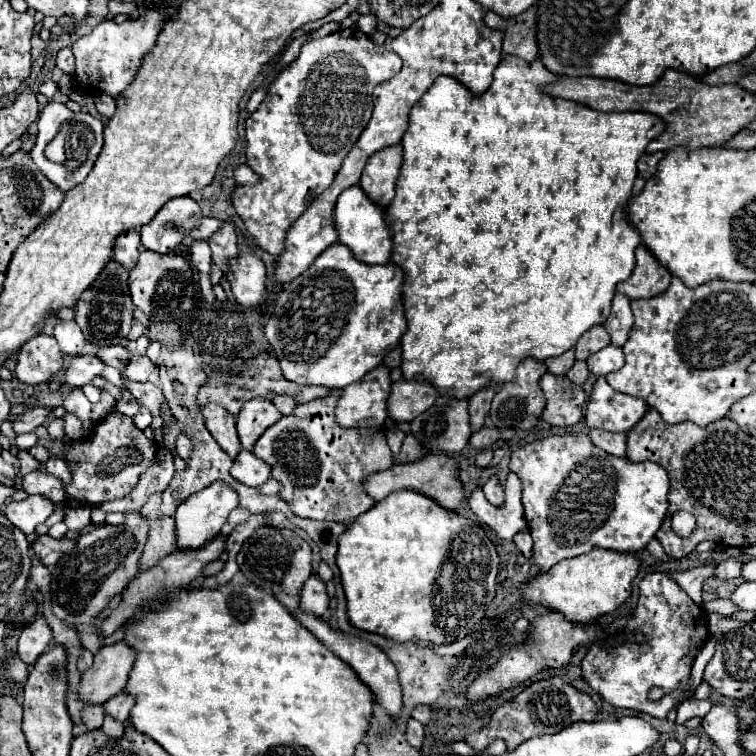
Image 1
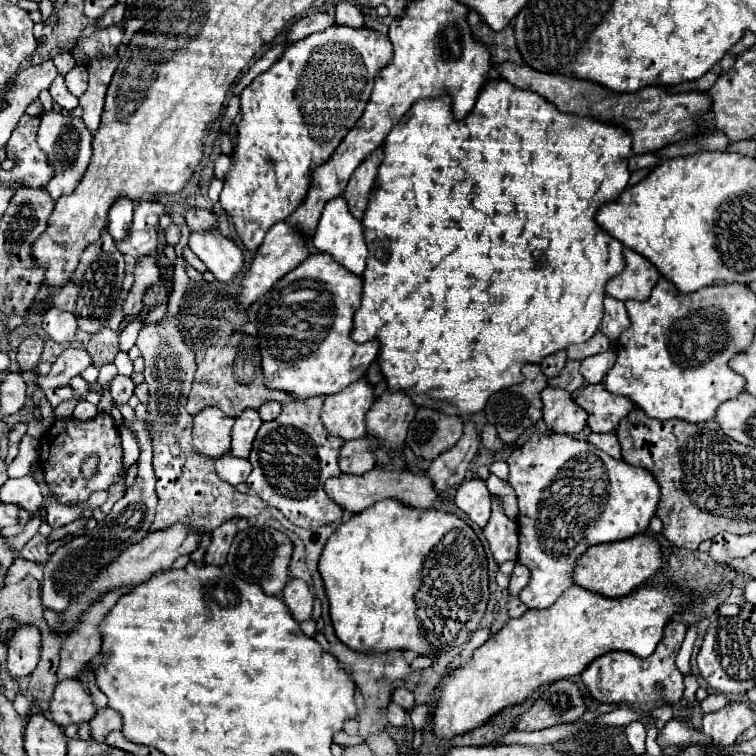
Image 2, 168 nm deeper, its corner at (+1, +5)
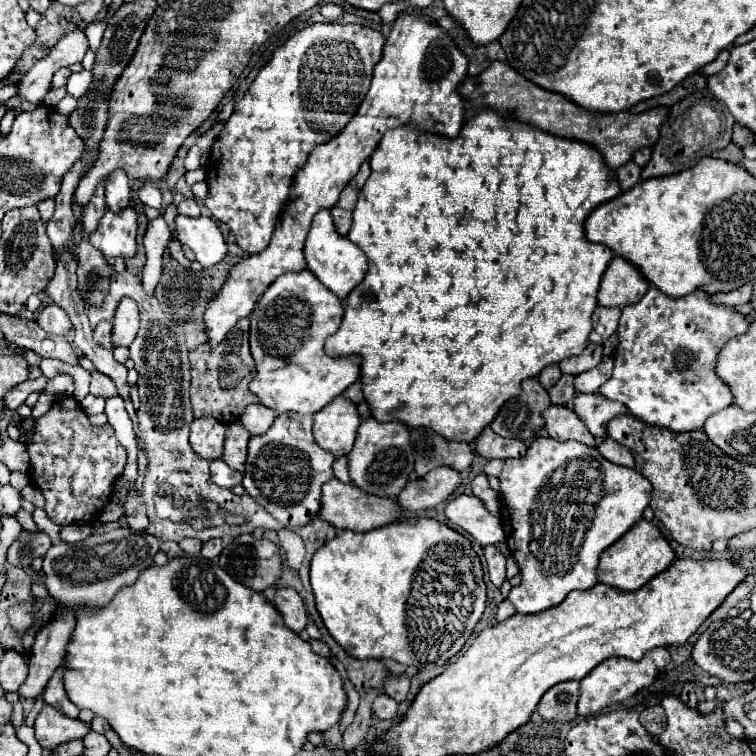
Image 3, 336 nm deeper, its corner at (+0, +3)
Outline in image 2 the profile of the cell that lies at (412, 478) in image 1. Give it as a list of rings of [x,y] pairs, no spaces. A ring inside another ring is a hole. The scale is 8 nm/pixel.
[[[369,470],[361,476],[353,476],[353,474],[341,474],[341,476],[333,476],[325,482],[325,490],[327,496],[331,496],[331,500],[335,504],[339,504],[343,510],[357,514],[373,504],[377,504],[383,498],[393,498],[399,500],[401,504],[409,506],[409,508],[431,508],[431,504],[437,500],[437,492],[433,490],[433,484],[429,482],[429,478],[425,474],[413,474],[409,470],[405,472],[389,472],[389,470]]]

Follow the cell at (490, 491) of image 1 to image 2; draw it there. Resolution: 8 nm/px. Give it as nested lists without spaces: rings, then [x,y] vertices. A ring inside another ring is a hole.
[[[491,498],[491,500],[493,500],[493,514],[491,514],[489,524],[483,528],[483,534],[489,542],[491,554],[497,564],[503,564],[507,560],[515,562],[517,546],[519,546],[517,524],[503,514],[503,508],[497,498]]]

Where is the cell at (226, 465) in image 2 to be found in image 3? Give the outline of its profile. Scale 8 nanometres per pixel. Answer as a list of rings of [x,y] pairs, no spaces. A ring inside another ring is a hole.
[[[218,458],[218,460],[212,460],[212,464],[210,464],[210,476],[212,476],[214,484],[218,484],[222,488],[232,488],[242,482],[244,474],[228,468],[228,464],[224,464],[224,460]]]

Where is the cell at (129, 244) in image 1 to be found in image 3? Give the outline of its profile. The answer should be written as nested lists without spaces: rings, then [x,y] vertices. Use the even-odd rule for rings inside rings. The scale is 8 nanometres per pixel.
[[[116,170],[106,180],[106,206],[112,212],[120,212],[122,208],[128,208],[128,204],[130,204],[128,176],[124,176],[124,172]]]

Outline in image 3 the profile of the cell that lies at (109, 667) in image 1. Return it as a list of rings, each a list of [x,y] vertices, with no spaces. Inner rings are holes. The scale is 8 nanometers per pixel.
[[[48,704],[38,714],[34,728],[36,728],[36,738],[40,746],[48,750],[54,750],[62,742],[84,738],[90,732],[90,724],[78,718],[70,718],[64,712],[58,712],[54,706],[48,706]]]

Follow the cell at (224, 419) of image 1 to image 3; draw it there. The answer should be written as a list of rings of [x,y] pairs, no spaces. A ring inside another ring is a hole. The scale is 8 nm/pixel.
[[[196,418],[190,426],[190,446],[200,458],[220,458],[224,452],[224,424],[212,418]]]

